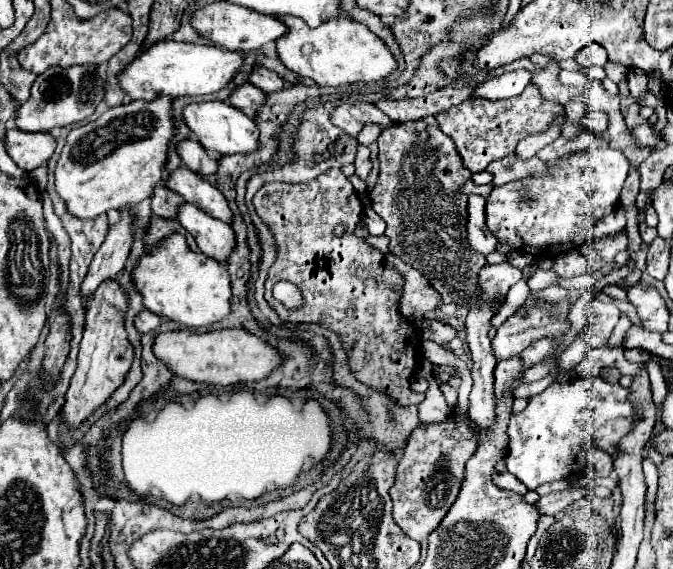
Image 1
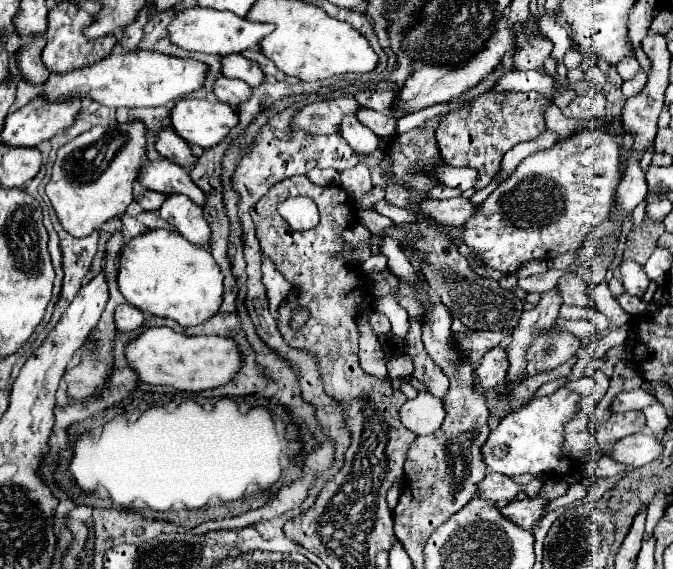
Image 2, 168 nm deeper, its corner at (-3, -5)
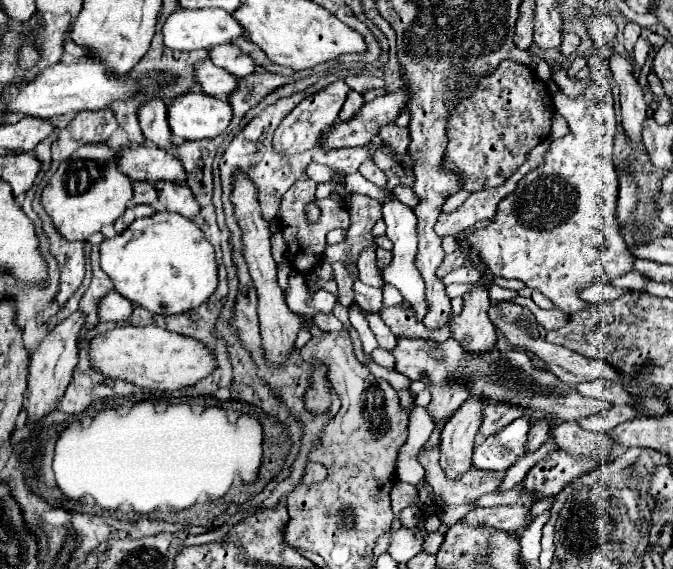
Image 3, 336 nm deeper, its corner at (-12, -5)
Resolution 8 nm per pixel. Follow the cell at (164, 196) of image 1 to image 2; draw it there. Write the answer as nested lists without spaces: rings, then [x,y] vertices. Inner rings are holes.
[[[141,190],[137,194],[137,202],[143,206],[143,210],[147,212],[157,212],[161,208],[161,204],[165,202],[165,196],[155,192],[155,190]]]

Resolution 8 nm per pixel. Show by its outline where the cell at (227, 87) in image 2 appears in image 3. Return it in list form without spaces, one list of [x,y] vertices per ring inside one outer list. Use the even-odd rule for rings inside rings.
[[[208,58],[194,64],[194,78],[200,84],[202,92],[216,98],[226,98],[228,92],[236,90],[236,76],[224,72],[222,68],[216,68]]]

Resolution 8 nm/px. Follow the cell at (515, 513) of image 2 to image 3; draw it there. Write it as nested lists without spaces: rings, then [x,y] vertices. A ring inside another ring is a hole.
[[[492,506],[492,508],[474,508],[462,522],[466,526],[490,526],[502,532],[520,530],[530,522],[530,510],[526,506]]]

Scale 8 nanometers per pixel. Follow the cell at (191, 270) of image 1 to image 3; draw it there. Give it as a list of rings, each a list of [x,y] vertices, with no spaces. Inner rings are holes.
[[[160,210],[148,218],[136,218],[122,234],[104,240],[100,244],[100,266],[112,280],[118,294],[128,298],[132,304],[162,316],[182,314],[198,308],[210,294],[214,294],[218,284],[218,264],[214,260],[212,244],[204,240],[204,234],[200,228],[196,228],[196,224],[192,224],[192,220],[168,210]]]

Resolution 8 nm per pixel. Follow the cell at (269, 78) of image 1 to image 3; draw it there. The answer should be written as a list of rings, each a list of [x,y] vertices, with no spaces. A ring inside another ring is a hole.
[[[234,44],[214,46],[214,48],[208,50],[208,56],[210,56],[214,66],[220,66],[220,68],[228,70],[236,78],[238,76],[248,76],[254,70],[254,60]]]

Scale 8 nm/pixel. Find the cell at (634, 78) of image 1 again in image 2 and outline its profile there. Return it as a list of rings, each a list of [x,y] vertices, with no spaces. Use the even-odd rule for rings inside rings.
[[[631,56],[631,58],[621,60],[621,62],[617,64],[617,72],[619,72],[619,76],[621,76],[623,80],[631,80],[633,76],[637,76],[637,74],[641,72],[641,66],[639,66],[637,58]]]

